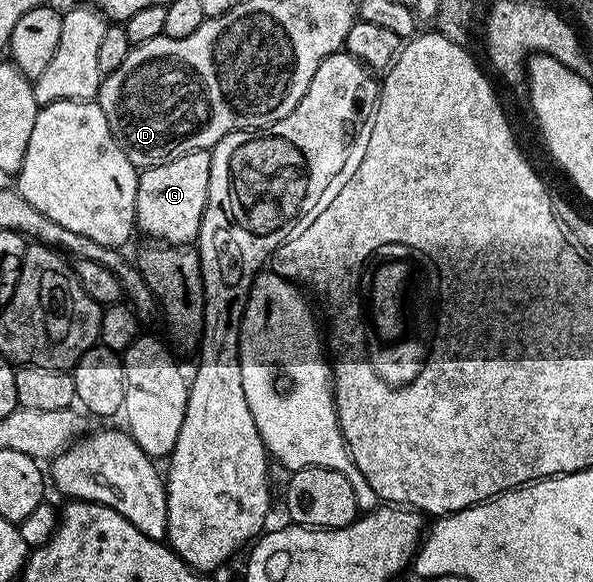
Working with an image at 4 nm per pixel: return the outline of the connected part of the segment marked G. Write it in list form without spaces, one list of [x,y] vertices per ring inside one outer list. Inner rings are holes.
[[[210,151],[190,152],[161,166],[139,172],[135,223],[140,233],[164,244],[190,245],[199,239],[199,227],[209,194]]]

